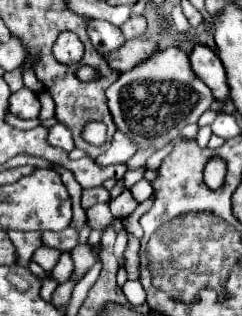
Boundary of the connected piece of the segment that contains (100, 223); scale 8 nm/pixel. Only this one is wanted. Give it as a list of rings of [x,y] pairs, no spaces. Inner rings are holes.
[[[96,203],[86,213],[88,213],[88,227],[92,231],[102,231],[104,233],[108,229],[114,229],[114,233],[120,233],[122,227],[124,227],[122,219],[114,217],[106,203]]]

